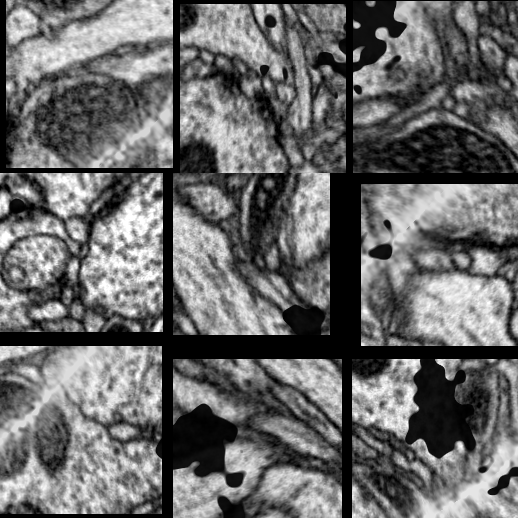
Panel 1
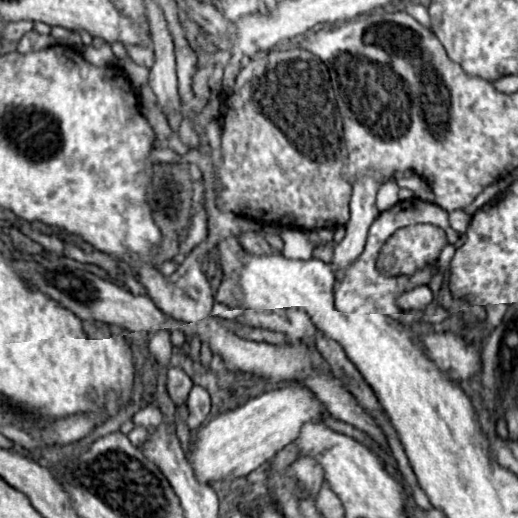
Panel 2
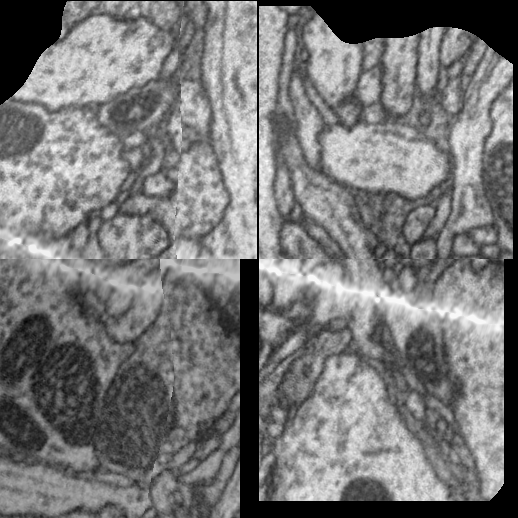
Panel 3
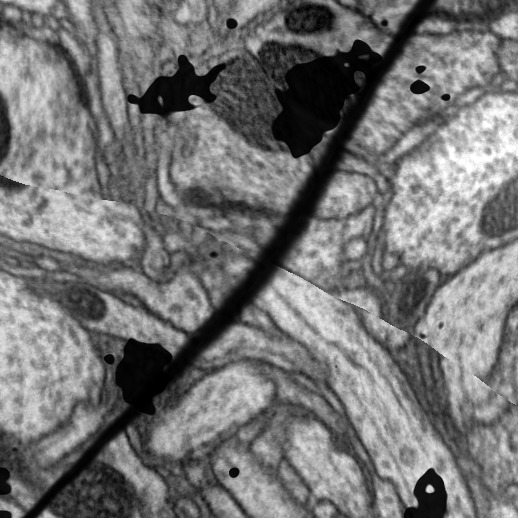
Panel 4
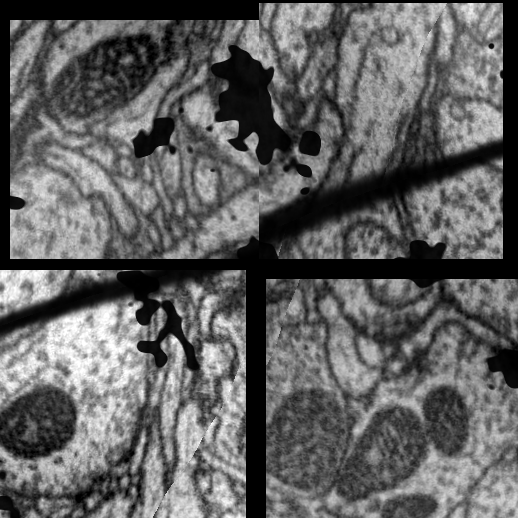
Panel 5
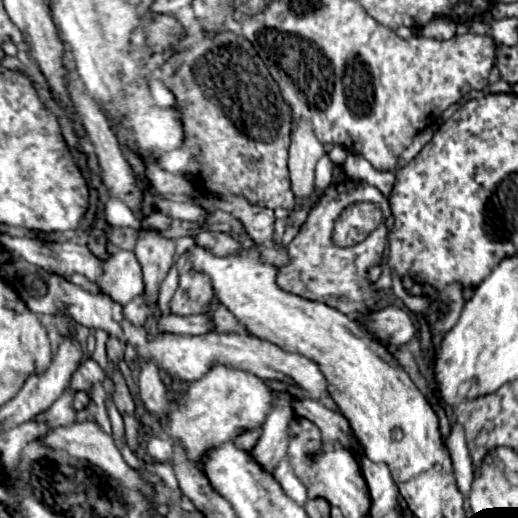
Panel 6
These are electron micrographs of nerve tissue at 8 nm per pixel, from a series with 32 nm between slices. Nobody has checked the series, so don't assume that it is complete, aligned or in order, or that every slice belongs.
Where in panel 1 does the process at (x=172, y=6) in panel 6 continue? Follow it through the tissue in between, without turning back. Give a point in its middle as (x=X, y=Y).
(x=20, y=24)

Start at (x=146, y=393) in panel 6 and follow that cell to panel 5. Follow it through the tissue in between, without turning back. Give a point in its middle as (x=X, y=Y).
(x=206, y=177)

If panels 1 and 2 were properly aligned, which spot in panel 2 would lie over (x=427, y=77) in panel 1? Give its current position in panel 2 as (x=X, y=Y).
(x=116, y=401)

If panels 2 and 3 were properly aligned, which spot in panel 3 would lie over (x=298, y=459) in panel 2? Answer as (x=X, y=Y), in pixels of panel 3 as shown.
(x=373, y=103)

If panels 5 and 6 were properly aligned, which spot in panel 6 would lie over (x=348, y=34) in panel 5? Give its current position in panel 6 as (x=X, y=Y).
(x=362, y=439)

